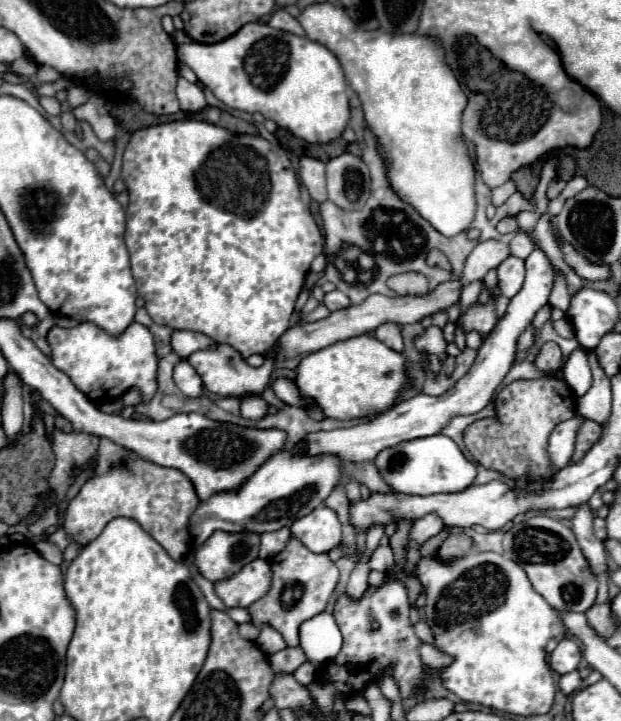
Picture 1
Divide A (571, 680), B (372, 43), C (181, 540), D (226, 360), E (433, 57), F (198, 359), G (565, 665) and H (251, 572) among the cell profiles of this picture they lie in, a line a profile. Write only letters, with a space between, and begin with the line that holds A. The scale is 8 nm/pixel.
A
B E
C
D F
G
H

